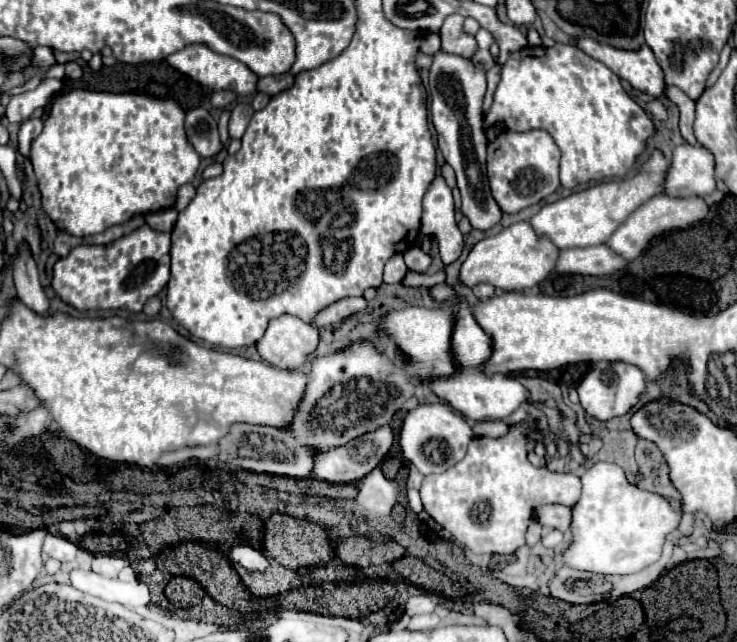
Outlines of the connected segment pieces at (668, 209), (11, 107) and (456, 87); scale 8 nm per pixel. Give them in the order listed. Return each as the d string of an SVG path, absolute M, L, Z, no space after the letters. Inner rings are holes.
M656 194L650 200L646 200L642 206L638 206L618 228L616 232L610 236L610 240L606 240L604 244L618 256L622 256L626 262L636 260L642 250L648 246L648 242L668 230L674 228L688 228L696 222L700 222L704 216L708 214L708 206L702 198L670 198L666 194Z
M46 78L36 90L12 96L6 106L6 118L10 122L22 122L32 116L36 108L44 108L62 90L62 80Z
M432 40L426 54L434 56L430 66L430 96L432 96L432 124L438 132L438 146L446 162L456 170L458 188L462 194L462 212L478 230L488 230L500 222L502 212L490 194L486 176L486 146L482 126L482 100L486 94L486 74L468 58L440 52L440 40Z

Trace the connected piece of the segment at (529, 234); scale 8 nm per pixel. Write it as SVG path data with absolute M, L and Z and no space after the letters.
M516 222L512 226L502 228L498 234L486 236L480 242L476 242L460 266L458 278L468 288L488 282L506 292L520 292L546 280L552 274L556 258L558 258L558 248L554 248L550 240L540 238L530 228L528 222Z

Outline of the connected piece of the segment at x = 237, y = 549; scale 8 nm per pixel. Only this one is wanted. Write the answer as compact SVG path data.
M244 542L236 544L230 550L228 558L232 562L238 562L240 566L244 566L246 570L262 570L264 572L268 568L268 560L264 558L264 554L260 550L256 550L256 548L252 548L250 544L244 544Z

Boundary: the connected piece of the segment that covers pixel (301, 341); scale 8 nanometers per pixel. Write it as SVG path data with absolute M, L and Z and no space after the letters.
M296 316L270 320L264 336L256 342L258 354L276 368L294 370L302 366L318 346L318 330Z

